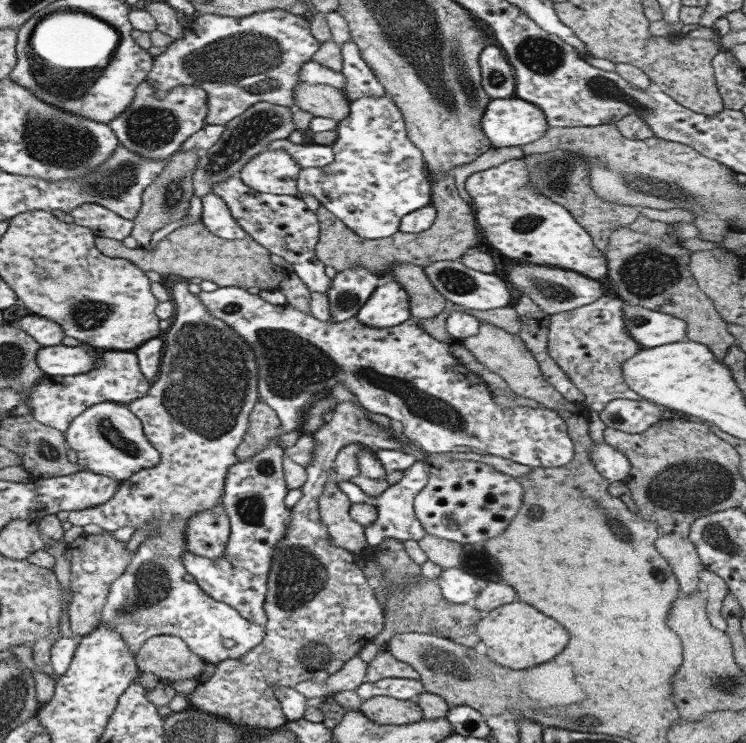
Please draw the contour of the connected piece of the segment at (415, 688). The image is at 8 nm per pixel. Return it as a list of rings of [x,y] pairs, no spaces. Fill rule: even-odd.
[[[383,678],[378,682],[362,683],[356,690],[364,700],[372,697],[391,696],[410,701],[425,691],[422,681],[408,678]]]

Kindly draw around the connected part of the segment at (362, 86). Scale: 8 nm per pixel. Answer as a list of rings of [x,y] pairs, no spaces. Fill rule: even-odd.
[[[350,40],[341,46],[342,70],[346,77],[343,93],[349,102],[363,96],[384,96],[385,90],[373,70],[361,57],[358,45]]]

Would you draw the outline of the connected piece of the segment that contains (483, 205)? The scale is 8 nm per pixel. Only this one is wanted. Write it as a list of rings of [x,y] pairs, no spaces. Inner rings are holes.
[[[522,159],[506,160],[498,166],[474,172],[465,181],[465,189],[475,205],[475,219],[479,231],[484,231],[483,241],[498,250],[504,260],[525,262],[538,266],[552,266],[562,270],[572,270],[587,278],[597,280],[607,276],[607,261],[604,254],[594,246],[594,240],[581,224],[566,210],[565,206],[551,201],[534,185],[531,185],[531,172],[527,162]]]

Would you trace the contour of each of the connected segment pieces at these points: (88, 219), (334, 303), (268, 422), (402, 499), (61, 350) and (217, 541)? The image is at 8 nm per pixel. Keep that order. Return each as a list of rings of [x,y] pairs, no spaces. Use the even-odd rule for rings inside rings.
[[[94,203],[77,206],[70,212],[68,219],[78,226],[85,226],[96,237],[112,238],[116,241],[123,241],[130,236],[133,228],[130,219],[122,218],[113,210]]]
[[[348,268],[338,272],[327,290],[332,323],[356,316],[378,286],[380,276],[366,268]]]
[[[259,400],[249,414],[249,423],[235,455],[240,462],[252,458],[283,434],[280,419],[264,401]]]
[[[422,457],[406,470],[406,479],[389,486],[377,499],[368,497],[358,485],[350,481],[338,480],[337,487],[348,495],[352,503],[363,502],[374,506],[377,510],[377,517],[365,529],[365,539],[370,546],[380,544],[384,539],[395,538],[396,540],[417,540],[419,541],[427,532],[422,523],[415,516],[413,504],[417,494],[426,486],[429,479],[427,464],[422,461]]]
[[[56,346],[40,347],[35,359],[42,373],[54,377],[78,376],[94,370],[99,358],[96,349],[89,346]]]
[[[221,501],[187,520],[183,532],[185,550],[199,557],[219,559],[226,550],[230,531],[230,519]]]

